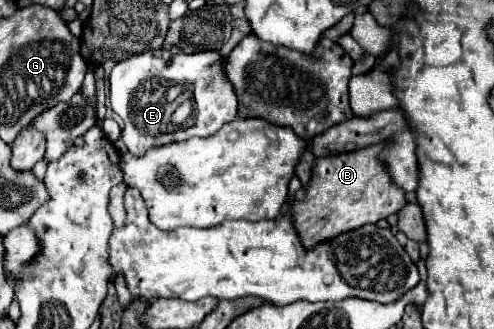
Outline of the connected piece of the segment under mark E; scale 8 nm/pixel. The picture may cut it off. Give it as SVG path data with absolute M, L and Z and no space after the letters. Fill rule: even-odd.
M145 51L133 55L125 61L119 61L111 69L111 107L123 119L121 141L129 149L129 153L141 157L149 147L161 147L173 141L187 141L191 137L211 137L225 123L237 117L237 97L231 83L225 79L223 69L219 65L221 55L217 51L201 51L193 55L171 55L169 51ZM183 101L189 101L189 111L181 109L181 121L173 119L173 113L183 107Z

